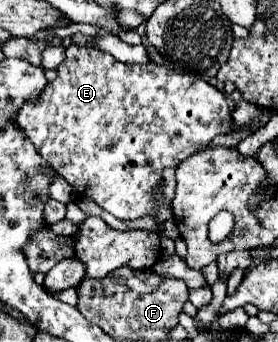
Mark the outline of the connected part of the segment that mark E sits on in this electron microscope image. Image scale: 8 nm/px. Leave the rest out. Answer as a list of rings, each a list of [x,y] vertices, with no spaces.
[[[70,45],[66,49],[66,59],[58,65],[56,73],[58,73],[58,77],[54,81],[48,81],[46,87],[42,89],[42,93],[36,99],[30,99],[30,101],[26,101],[22,105],[22,109],[18,111],[18,125],[24,129],[24,133],[34,143],[38,153],[52,165],[52,169],[56,173],[60,173],[72,185],[76,197],[92,199],[104,211],[112,213],[118,219],[140,219],[144,215],[154,215],[156,209],[158,209],[158,201],[156,201],[154,193],[156,193],[156,185],[162,181],[162,171],[168,169],[168,167],[176,169],[186,157],[190,157],[192,153],[208,147],[214,137],[224,135],[224,133],[232,133],[232,129],[234,129],[234,119],[232,119],[230,105],[228,105],[228,101],[226,101],[226,97],[224,97],[224,93],[220,89],[216,89],[214,85],[210,85],[210,83],[206,83],[202,79],[196,79],[192,75],[182,75],[176,69],[170,69],[170,67],[164,67],[164,65],[156,65],[156,63],[128,65],[128,63],[116,61],[110,53],[100,51],[96,47]]]

